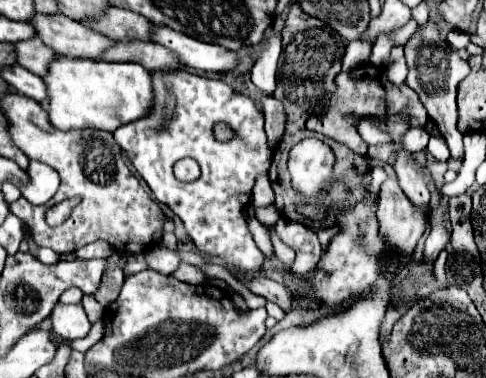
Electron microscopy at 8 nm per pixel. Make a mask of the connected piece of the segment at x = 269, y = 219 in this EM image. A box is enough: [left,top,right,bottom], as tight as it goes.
[254,206,280,226]

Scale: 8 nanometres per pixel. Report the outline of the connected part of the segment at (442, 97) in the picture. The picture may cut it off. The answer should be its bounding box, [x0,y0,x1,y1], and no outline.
[406,20,470,158]

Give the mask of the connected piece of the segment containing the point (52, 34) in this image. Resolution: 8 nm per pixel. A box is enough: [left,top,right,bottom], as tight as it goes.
[28,14,114,60]

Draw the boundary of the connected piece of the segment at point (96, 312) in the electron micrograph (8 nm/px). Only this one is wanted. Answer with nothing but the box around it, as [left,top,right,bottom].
[82,295,102,324]

